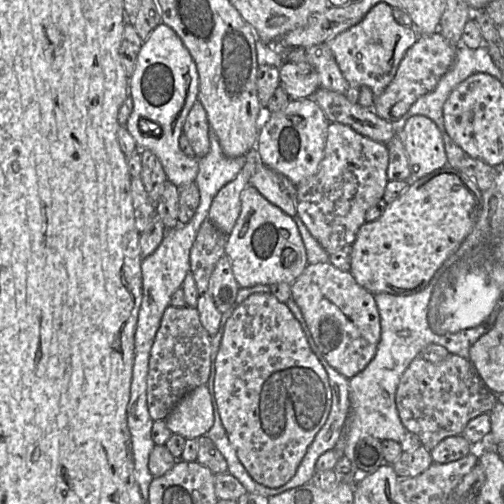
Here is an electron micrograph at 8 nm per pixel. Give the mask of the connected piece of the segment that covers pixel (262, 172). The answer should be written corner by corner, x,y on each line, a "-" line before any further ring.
258,161
250,184
285,214
297,215
297,186
285,175

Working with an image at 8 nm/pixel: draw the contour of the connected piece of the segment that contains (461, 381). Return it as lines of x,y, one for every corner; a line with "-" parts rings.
449,353
438,363
421,356
413,359
400,379
395,400
405,429
416,434
421,445
431,451
443,439
461,435
473,418
489,413
498,397
487,388
470,359

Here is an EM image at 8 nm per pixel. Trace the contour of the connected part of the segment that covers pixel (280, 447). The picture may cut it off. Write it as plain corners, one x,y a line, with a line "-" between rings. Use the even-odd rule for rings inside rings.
272,293
250,295
235,308
225,324
215,366
218,409
238,459
257,483
269,488
283,486
295,475
331,410
327,372
310,349
300,323
286,303
278,301

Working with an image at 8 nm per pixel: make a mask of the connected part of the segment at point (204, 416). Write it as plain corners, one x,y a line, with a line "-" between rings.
207,385
184,396
164,420
172,434
198,439
213,426
214,412

